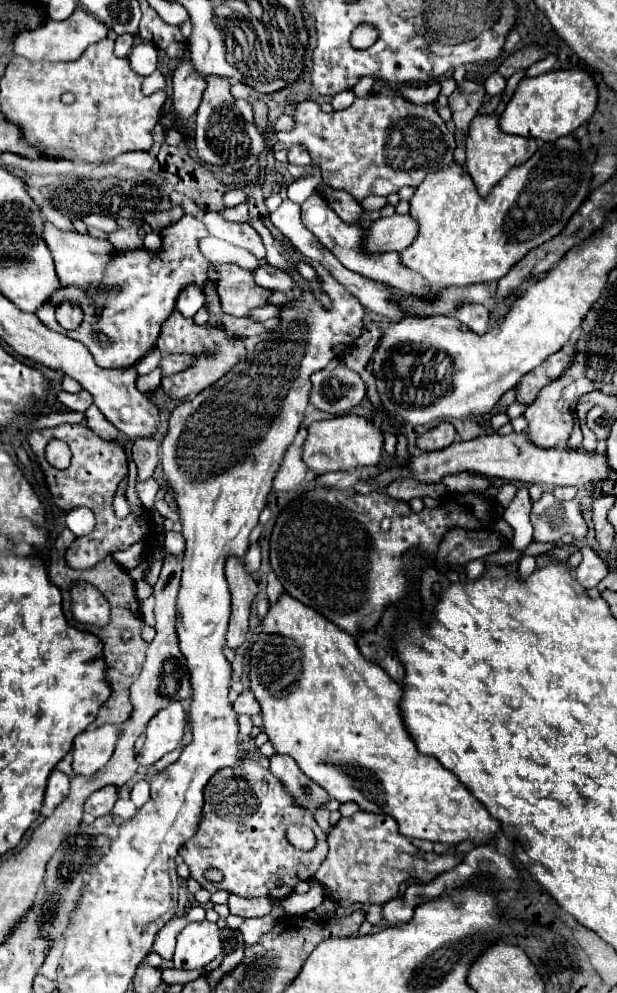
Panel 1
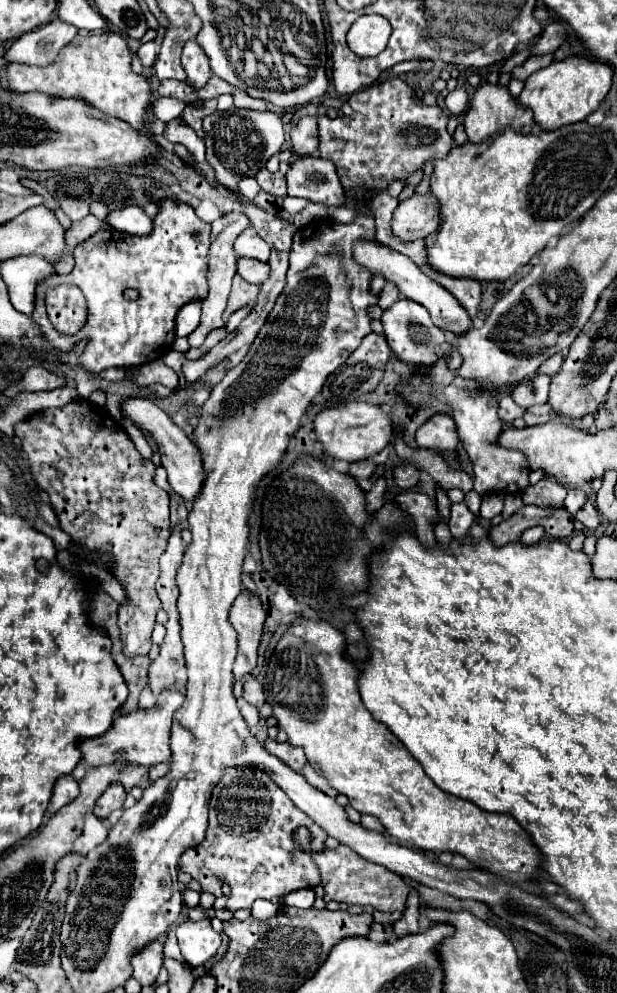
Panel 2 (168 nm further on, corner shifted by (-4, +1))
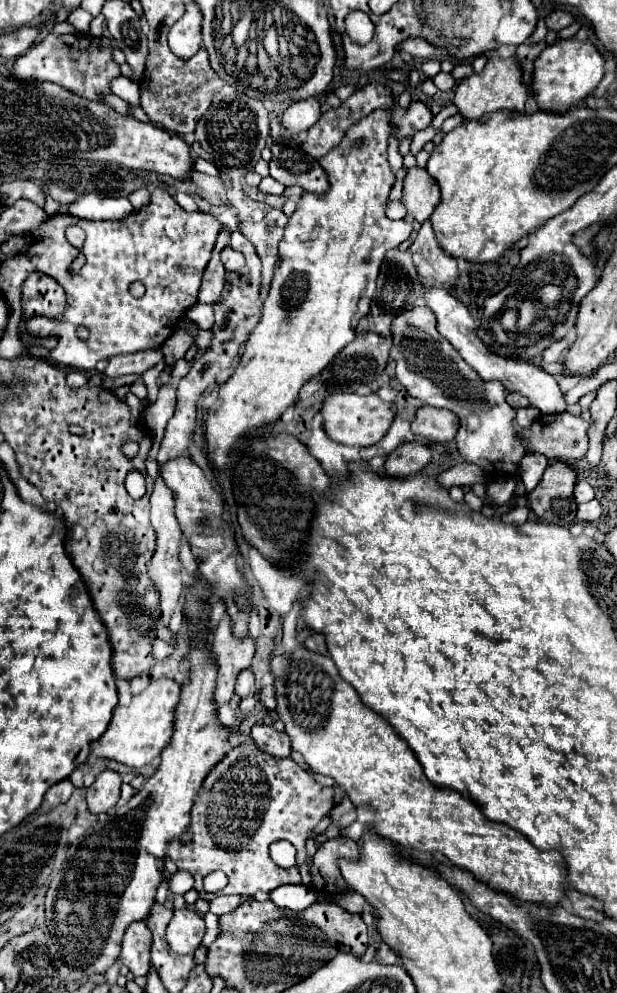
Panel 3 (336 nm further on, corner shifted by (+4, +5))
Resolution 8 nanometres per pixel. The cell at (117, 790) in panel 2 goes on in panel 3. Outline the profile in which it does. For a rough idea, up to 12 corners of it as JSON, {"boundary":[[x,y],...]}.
{"boundary":[[103,771],[87,789],[87,805],[95,815],[119,801],[121,777]]}

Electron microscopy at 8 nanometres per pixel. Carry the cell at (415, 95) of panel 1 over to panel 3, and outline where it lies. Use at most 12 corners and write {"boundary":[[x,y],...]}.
{"boundary":[[437,73],[433,83],[441,91],[449,91],[455,85],[451,73]]}

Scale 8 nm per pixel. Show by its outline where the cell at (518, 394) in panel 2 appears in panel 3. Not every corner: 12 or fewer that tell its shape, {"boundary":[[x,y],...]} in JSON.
{"boundary":[[423,289],[437,329],[479,373],[525,395],[543,415],[567,411],[539,365],[493,353],[467,307]]}

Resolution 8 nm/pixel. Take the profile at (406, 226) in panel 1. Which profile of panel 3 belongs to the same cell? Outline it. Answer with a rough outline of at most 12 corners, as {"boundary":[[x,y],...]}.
{"boundary":[[415,165],[403,183],[403,203],[419,223],[439,203],[439,185]]}

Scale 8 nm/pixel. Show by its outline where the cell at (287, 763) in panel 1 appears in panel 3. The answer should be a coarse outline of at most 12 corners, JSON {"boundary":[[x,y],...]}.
{"boundary":[[259,723],[251,737],[261,751],[289,757],[291,743],[285,731]]}

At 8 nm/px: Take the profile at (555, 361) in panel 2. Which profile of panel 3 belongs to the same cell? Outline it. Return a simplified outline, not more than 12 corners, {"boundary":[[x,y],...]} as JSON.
{"boundary":[[554,341],[542,354],[542,367],[561,362],[569,343]]}

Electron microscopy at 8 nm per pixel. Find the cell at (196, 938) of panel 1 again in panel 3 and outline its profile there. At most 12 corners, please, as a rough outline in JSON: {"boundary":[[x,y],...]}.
{"boundary":[[173,909],[167,943],[191,955],[205,935],[193,909]]}

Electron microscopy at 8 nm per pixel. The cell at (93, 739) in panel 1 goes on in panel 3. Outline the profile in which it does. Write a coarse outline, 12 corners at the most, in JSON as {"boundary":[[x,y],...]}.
{"boundary":[[153,681],[115,707],[91,751],[135,769],[171,741],[181,685]]}

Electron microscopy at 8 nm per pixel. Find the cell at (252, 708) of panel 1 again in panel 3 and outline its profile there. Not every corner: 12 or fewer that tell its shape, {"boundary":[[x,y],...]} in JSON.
{"boundary":[[253,671],[239,673],[235,693],[239,697],[255,695]]}

